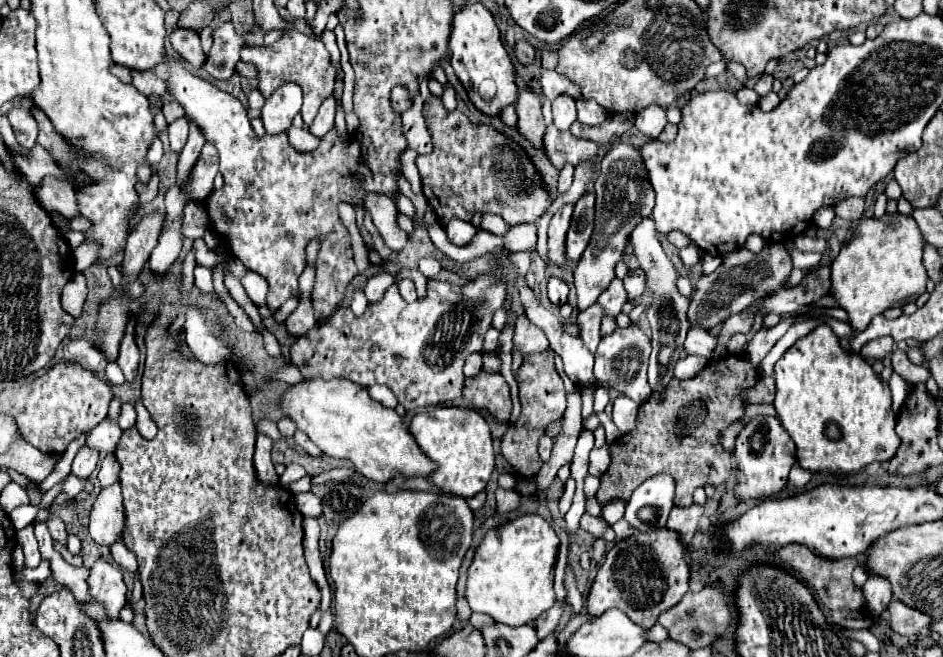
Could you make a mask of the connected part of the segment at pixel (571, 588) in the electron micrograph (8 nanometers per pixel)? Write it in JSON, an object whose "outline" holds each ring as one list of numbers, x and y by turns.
{"outline":[[569,563,566,566,564,588,566,591,566,599,571,604,574,612,580,612,583,608,583,597,577,589,574,571]]}

